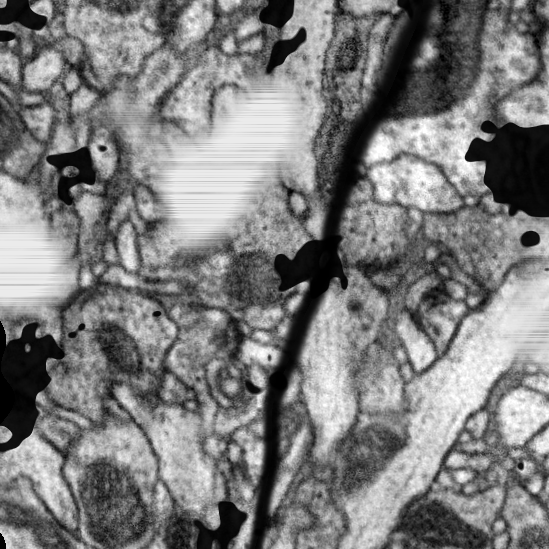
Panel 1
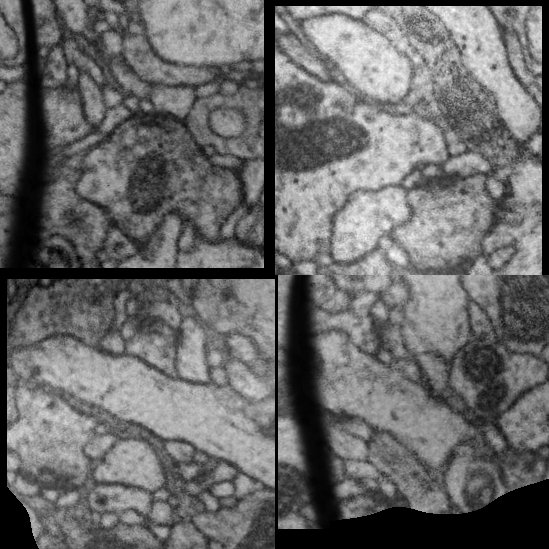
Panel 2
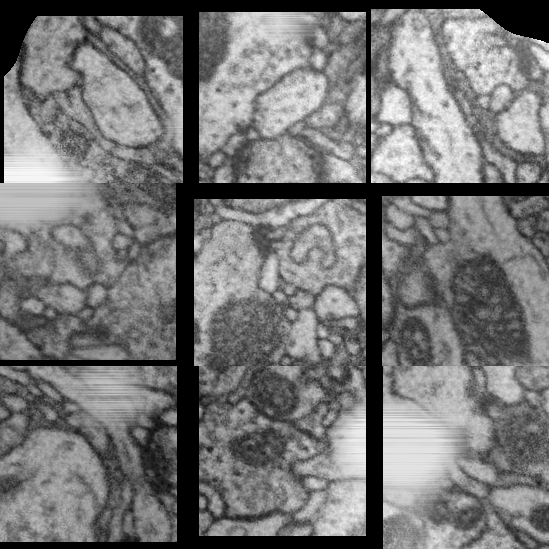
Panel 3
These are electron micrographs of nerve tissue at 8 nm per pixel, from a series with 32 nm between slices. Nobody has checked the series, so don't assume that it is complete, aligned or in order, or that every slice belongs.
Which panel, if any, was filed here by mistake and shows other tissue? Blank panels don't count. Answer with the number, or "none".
none

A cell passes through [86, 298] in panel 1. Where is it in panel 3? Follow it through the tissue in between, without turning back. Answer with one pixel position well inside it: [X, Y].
[249, 457]

